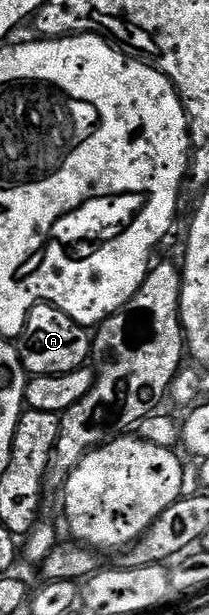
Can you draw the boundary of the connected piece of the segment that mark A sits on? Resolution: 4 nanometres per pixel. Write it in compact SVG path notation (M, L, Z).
M42 303L27 315L27 323L17 345L17 354L21 356L26 374L35 377L75 371L90 360L91 333L86 326L75 323L75 319L67 316L62 309Z

